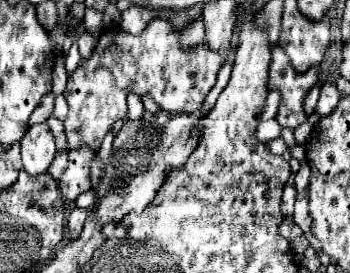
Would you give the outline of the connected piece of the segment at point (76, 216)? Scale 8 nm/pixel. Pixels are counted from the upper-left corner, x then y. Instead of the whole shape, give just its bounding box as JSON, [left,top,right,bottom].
[68,207,92,241]

